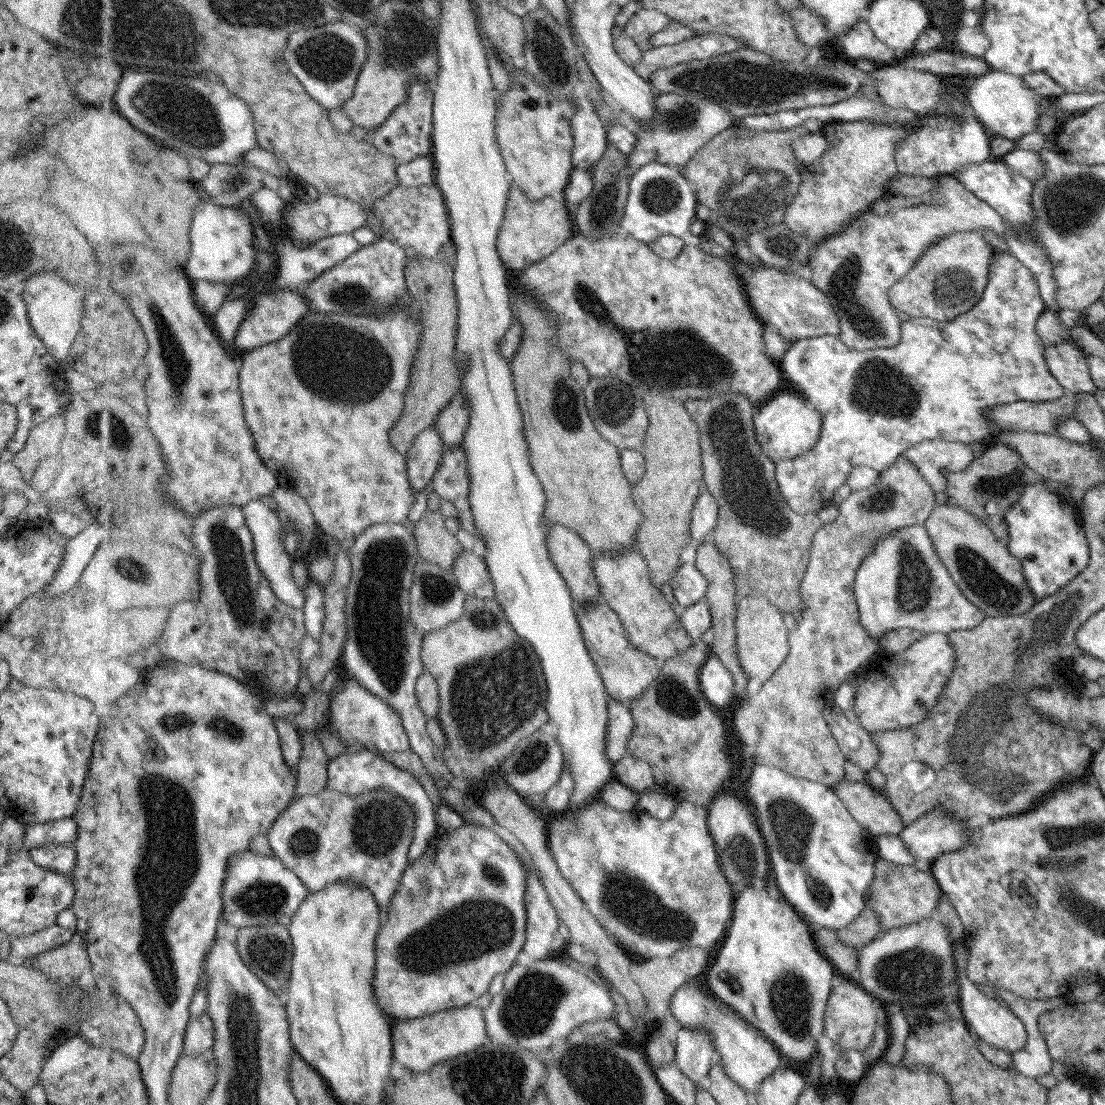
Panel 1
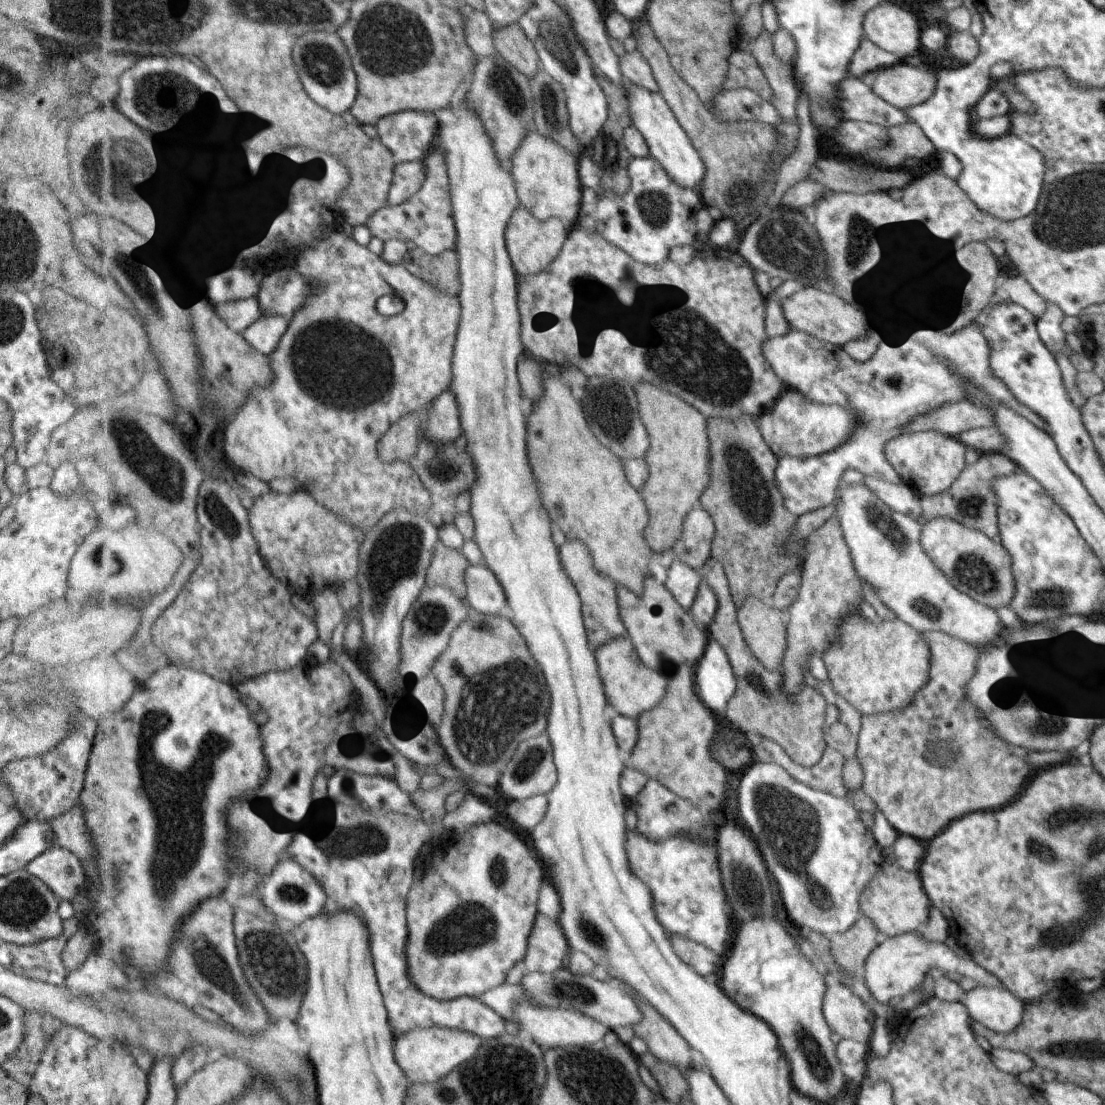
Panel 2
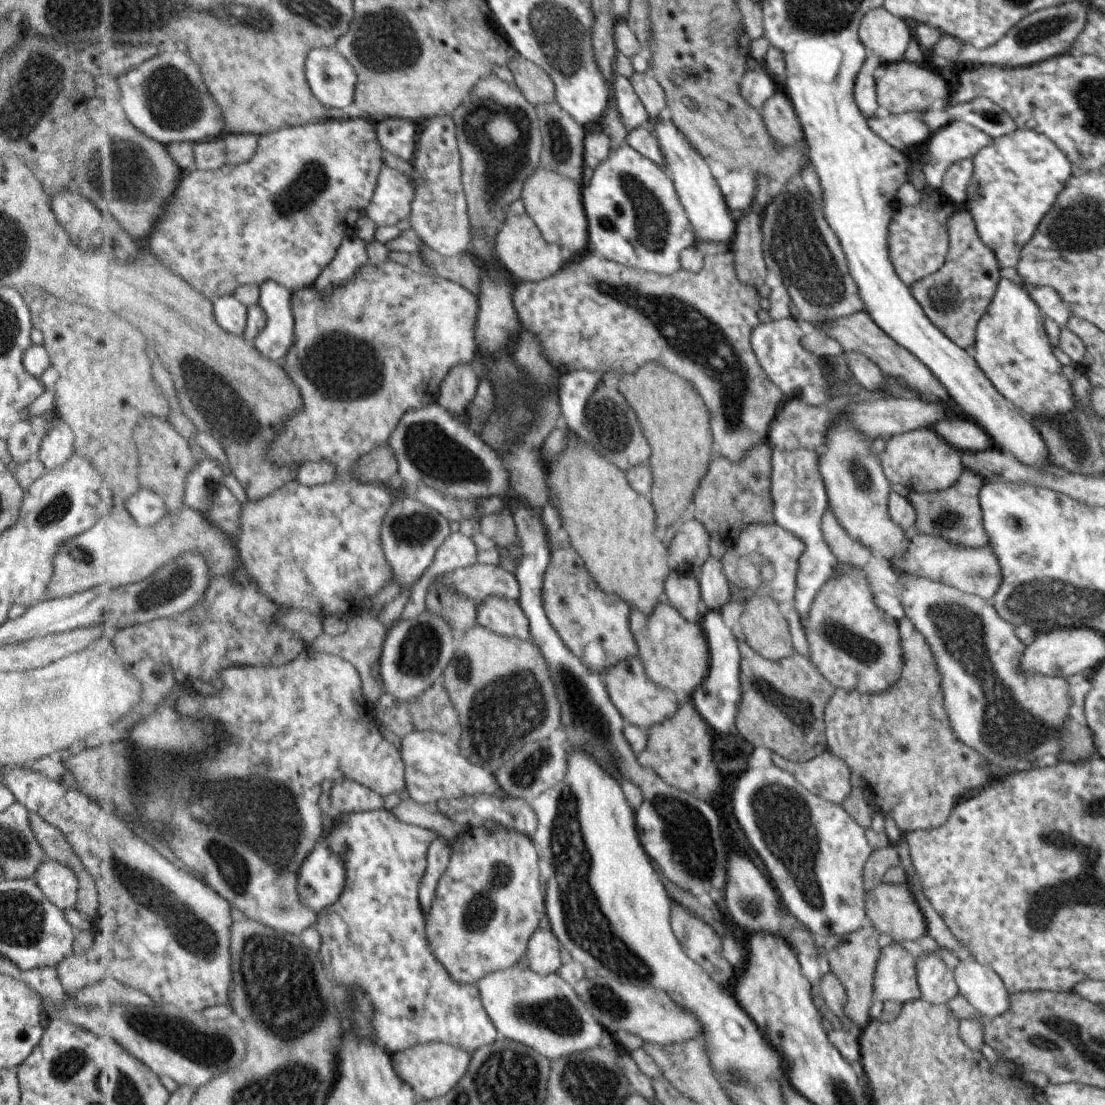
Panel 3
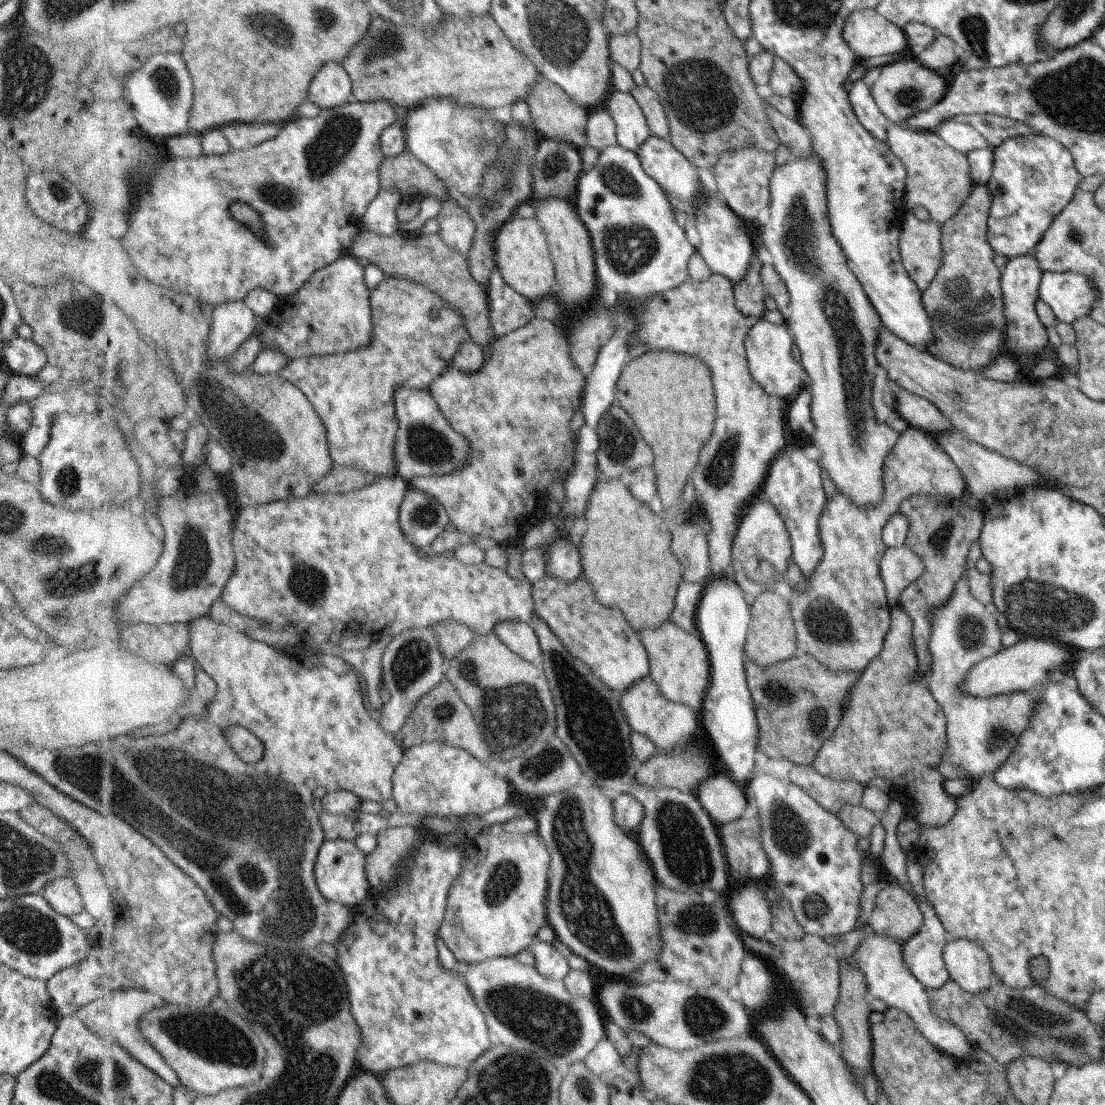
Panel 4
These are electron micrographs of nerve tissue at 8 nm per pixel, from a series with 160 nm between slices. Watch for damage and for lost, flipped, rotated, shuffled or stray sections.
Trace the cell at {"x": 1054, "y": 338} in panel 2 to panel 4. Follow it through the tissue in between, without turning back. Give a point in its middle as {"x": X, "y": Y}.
{"x": 1068, "y": 295}

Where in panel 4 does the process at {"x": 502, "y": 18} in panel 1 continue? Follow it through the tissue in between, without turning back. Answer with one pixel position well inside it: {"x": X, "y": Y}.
{"x": 553, "y": 113}

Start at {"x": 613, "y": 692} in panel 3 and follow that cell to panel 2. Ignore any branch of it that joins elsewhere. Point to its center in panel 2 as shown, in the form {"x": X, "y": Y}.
{"x": 632, "y": 687}

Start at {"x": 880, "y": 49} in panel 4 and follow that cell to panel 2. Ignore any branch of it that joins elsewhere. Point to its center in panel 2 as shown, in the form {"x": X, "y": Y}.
{"x": 891, "y": 26}

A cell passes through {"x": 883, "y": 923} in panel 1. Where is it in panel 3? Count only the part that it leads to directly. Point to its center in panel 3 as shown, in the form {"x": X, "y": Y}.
{"x": 893, "y": 910}

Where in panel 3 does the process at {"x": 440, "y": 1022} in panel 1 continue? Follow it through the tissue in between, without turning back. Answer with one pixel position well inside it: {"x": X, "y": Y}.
{"x": 434, "y": 1069}

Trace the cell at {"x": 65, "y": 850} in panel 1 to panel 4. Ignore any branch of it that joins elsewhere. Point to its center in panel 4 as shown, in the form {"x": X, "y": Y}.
{"x": 62, "y": 895}

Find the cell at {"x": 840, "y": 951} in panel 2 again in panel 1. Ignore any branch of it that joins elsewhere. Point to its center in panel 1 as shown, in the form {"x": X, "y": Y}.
{"x": 867, "y": 926}

